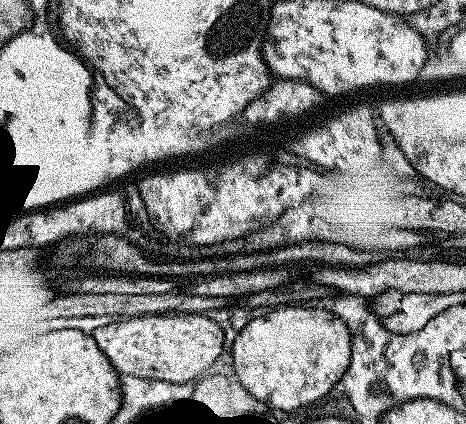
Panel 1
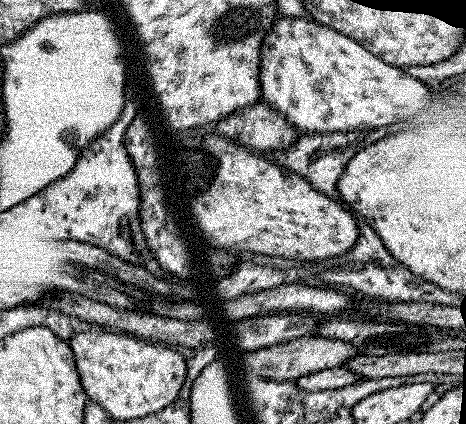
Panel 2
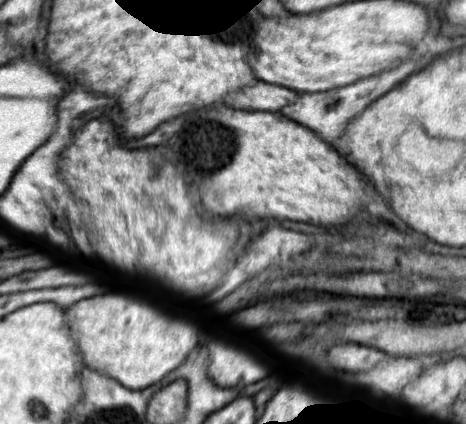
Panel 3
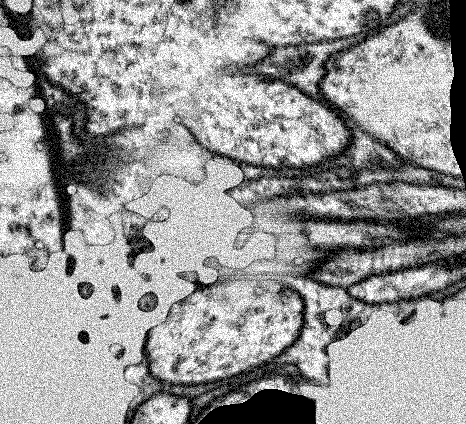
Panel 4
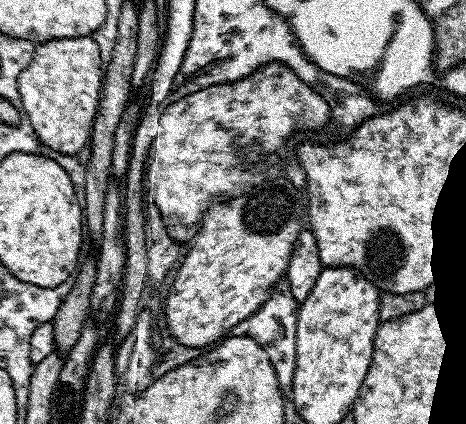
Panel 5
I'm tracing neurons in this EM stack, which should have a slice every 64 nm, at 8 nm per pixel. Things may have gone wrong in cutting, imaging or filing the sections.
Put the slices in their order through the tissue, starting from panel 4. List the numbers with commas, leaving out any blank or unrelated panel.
4, 2, 5, 3, 1

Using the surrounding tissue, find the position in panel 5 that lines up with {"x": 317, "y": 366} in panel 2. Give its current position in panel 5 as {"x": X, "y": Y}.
{"x": 50, "y": 347}

